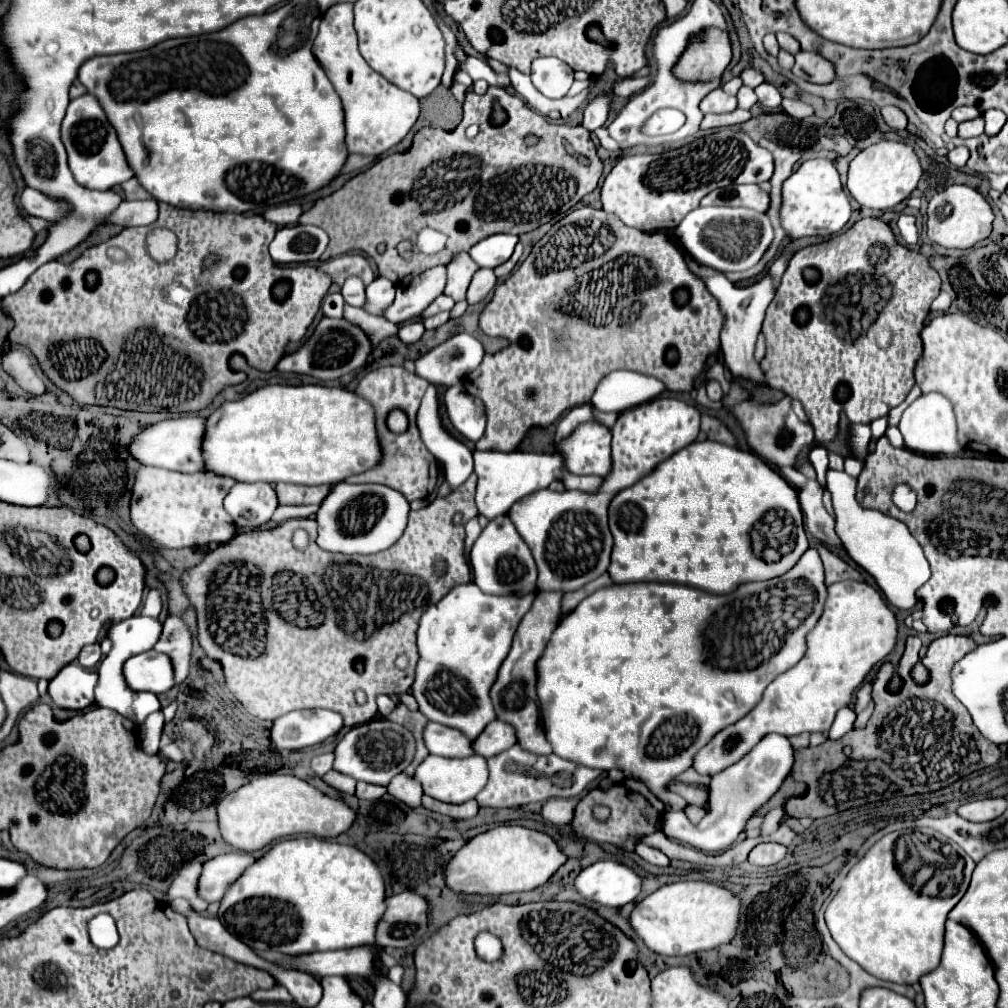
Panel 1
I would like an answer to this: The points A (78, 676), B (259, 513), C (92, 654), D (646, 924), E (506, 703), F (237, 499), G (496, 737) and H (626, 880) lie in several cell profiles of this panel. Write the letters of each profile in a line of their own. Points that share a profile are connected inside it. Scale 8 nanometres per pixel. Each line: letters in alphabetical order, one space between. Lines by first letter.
A
B F
C
D
E
G
H

